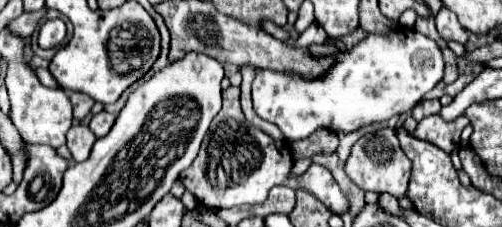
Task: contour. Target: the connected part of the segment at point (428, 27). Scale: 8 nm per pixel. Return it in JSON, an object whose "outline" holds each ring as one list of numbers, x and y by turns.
{"outline":[[431,17,431,19,417,19,415,21,415,31,419,31,419,33,423,33,423,35,427,35,427,37,431,37,441,49,443,47,447,47,447,41,443,41,441,37,439,37,439,33,437,33,437,29,435,29,435,19]]}

